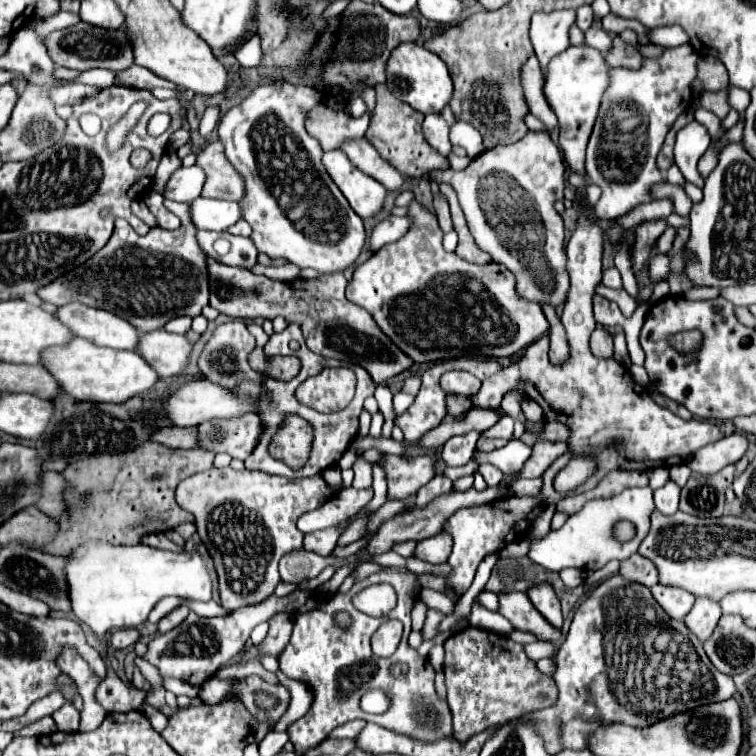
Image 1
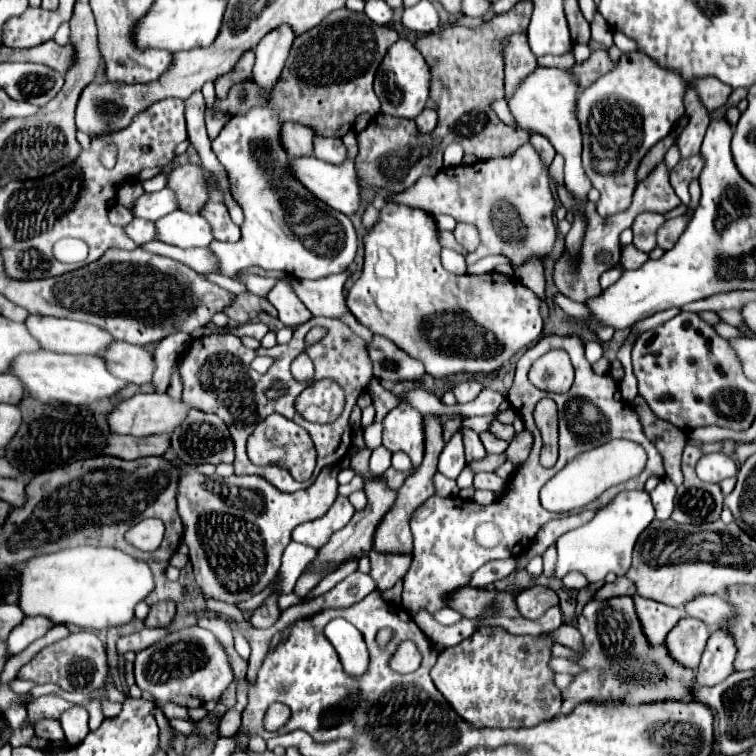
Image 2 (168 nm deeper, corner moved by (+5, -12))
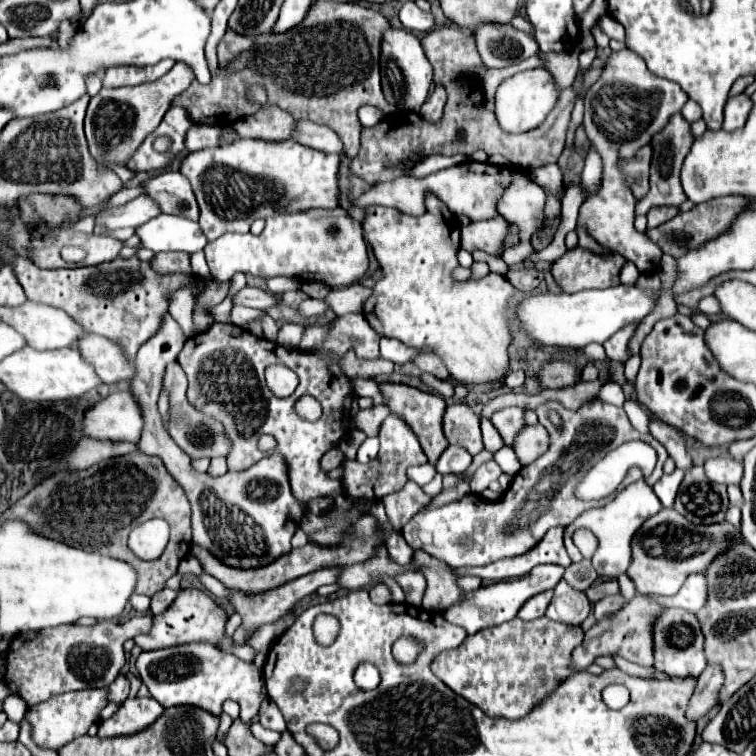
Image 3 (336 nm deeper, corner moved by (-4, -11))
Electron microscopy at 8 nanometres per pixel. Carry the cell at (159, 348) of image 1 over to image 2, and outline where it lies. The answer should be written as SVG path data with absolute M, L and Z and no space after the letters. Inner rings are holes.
M112 340L112 344L106 346L100 358L106 362L110 374L124 382L132 382L138 386L152 382L154 358L142 346Z

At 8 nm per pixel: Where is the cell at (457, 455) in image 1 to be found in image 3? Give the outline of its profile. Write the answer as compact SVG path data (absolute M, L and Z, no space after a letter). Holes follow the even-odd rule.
M449 445L437 461L437 471L445 473L465 473L471 465L471 455L461 445Z

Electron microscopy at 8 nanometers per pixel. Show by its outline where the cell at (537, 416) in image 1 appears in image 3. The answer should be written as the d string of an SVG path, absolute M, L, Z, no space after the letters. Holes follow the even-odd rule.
M519 407L501 409L501 411L493 413L491 423L497 427L497 431L499 431L501 437L505 439L505 443L511 445L511 443L513 443L513 437L517 435L517 431L525 425L525 423L523 423L523 409L519 409Z

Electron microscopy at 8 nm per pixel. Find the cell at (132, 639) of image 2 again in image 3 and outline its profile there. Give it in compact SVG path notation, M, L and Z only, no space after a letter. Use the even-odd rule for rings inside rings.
M185 589L185 591L181 591L181 595L175 599L175 603L165 613L153 617L151 631L145 635L137 635L135 643L143 651L151 651L151 649L163 649L163 647L193 643L193 641L207 641L207 643L217 645L222 651L233 654L239 659L252 662L255 650L249 645L236 644L232 637L227 637L225 635L225 623L227 623L225 611L221 607L217 607L215 601L207 593L197 591L197 589Z

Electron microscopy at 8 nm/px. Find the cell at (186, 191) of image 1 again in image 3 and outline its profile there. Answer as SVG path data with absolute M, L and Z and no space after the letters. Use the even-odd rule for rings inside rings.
M141 195L121 207L99 211L97 221L107 225L113 231L119 227L139 227L141 223L147 223L157 215L161 215L161 209L157 207L157 203L153 203L153 199L149 199L147 195Z

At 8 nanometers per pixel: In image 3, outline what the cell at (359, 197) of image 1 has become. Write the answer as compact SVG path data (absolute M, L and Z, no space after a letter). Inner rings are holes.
M237 139L231 145L201 149L189 153L181 161L181 173L191 181L195 191L201 217L199 225L209 241L215 241L227 231L247 233L249 225L257 217L269 217L277 211L303 211L311 207L321 209L335 209L339 207L339 167L345 155L339 153L323 153L311 147L305 147L297 141L283 141L283 143L267 143L257 139Z

